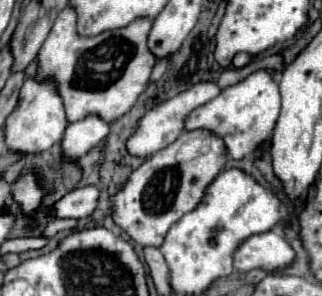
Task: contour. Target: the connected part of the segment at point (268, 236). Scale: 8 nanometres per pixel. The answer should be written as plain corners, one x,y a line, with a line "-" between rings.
269,230
263,234
249,236
233,254
233,264
239,272
249,272
253,268
285,268
293,262
293,250
285,242
283,234
277,230

